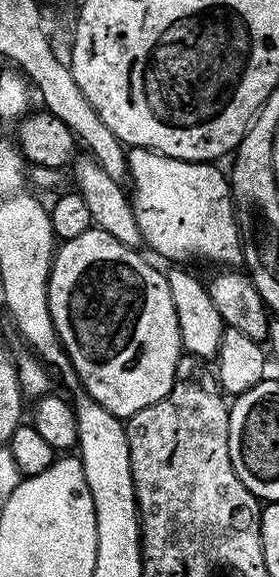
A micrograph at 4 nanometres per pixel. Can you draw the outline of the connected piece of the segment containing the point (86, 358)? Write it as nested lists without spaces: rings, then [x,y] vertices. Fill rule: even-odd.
[[[93,226],[86,230],[86,234],[78,234],[78,238],[63,241],[55,249],[52,258],[52,273],[48,275],[48,305],[52,311],[52,320],[56,323],[56,333],[60,339],[60,345],[66,350],[72,363],[72,369],[76,372],[76,377],[79,378],[83,391],[92,396],[94,402],[98,402],[106,410],[110,410],[110,414],[121,418],[138,414],[138,410],[146,410],[146,406],[154,406],[154,402],[166,398],[166,394],[170,394],[170,390],[178,382],[176,367],[179,366],[182,359],[178,314],[174,314],[174,301],[170,298],[168,277],[163,271],[159,272],[154,265],[147,264],[139,256],[140,254],[137,249],[128,248],[117,238],[104,232],[103,229]]]

